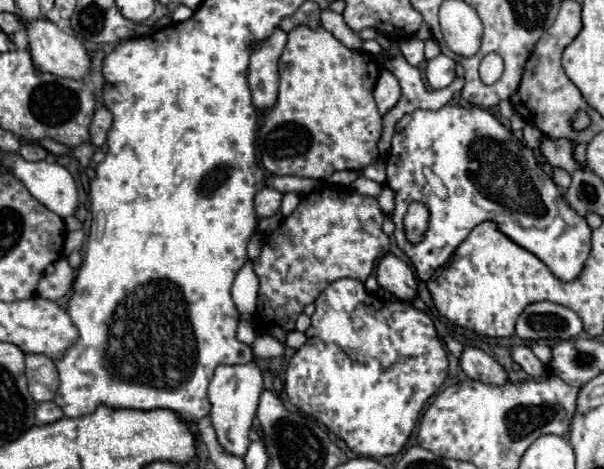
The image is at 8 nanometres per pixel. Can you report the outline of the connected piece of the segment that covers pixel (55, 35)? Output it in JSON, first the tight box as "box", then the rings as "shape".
{"box":[28,20,92,80],"shape":[[[32,20],[28,24],[28,42],[30,42],[30,54],[32,54],[32,62],[36,66],[36,70],[40,72],[50,72],[56,76],[64,76],[64,78],[72,78],[72,80],[82,80],[90,68],[92,68],[92,58],[88,54],[88,50],[84,48],[84,44],[76,38],[70,36],[66,32],[62,32],[56,24],[52,24],[50,20]]]}

